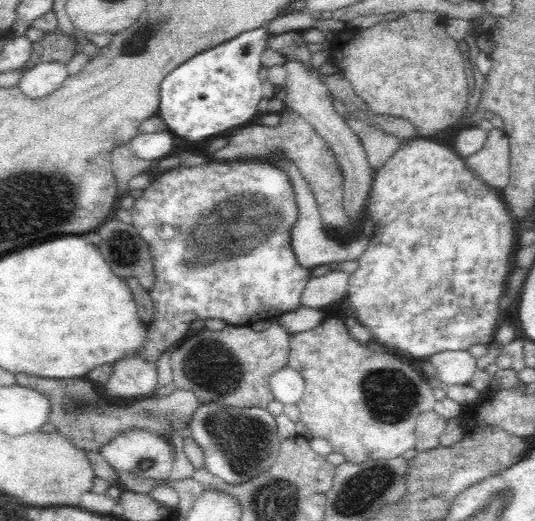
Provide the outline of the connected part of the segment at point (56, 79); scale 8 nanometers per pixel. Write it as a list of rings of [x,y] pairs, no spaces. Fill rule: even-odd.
[[[60,61],[36,64],[23,73],[17,85],[20,87],[20,91],[31,99],[48,96],[60,88],[69,77],[66,65]]]

